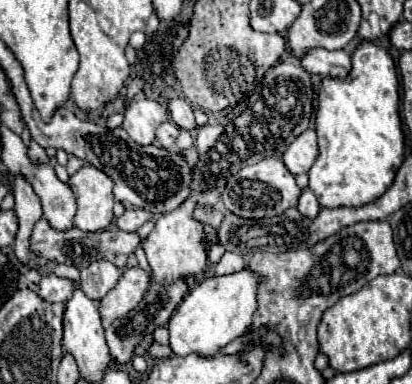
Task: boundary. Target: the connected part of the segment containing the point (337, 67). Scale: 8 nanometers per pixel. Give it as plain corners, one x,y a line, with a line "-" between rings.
313,47
305,51
299,59
301,67
309,73
321,77
347,77
351,71
351,57
345,51
325,51
321,47

